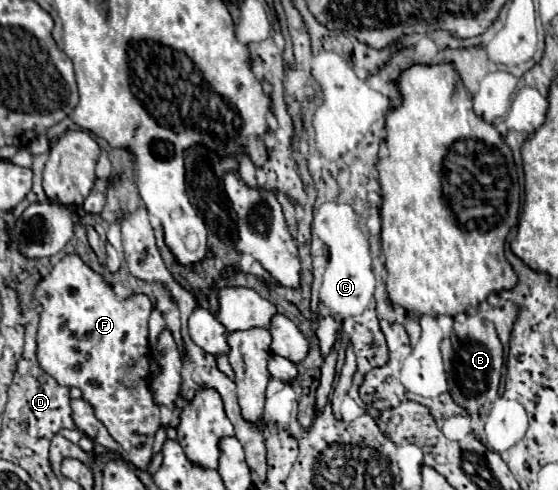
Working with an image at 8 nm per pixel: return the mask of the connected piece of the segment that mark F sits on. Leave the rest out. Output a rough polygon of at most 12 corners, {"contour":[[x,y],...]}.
{"contour":[[79,255],[35,287],[37,361],[147,471],[147,295]]}

